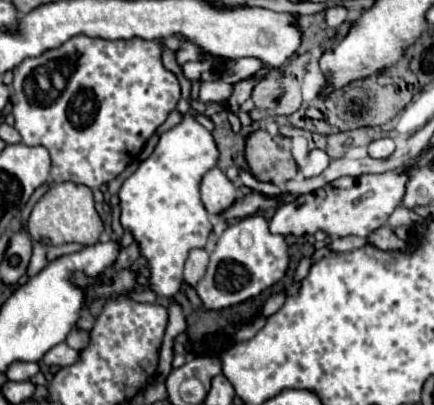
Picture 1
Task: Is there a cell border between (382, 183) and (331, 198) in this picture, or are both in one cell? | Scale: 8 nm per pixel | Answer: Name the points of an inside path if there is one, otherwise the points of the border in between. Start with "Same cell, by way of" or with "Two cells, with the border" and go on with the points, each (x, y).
Same cell, by way of (372, 203), (350, 211)

